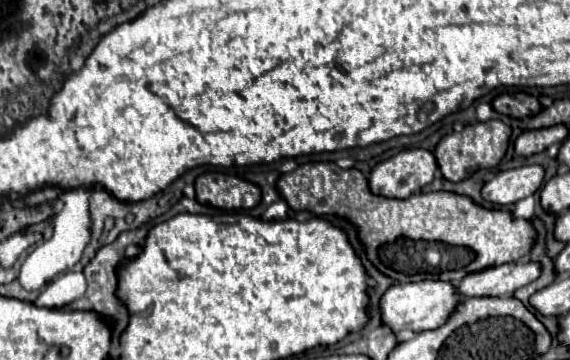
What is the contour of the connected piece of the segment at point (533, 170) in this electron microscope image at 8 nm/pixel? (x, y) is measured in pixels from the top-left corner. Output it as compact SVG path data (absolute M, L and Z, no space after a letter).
M525 165L499 173L483 187L483 199L497 205L517 203L541 189L545 169L541 165Z

